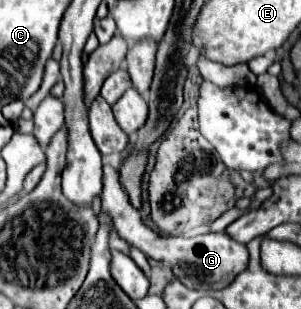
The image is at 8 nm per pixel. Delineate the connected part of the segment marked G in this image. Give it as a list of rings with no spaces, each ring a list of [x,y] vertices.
[[[109,164],[103,166],[103,210],[113,218],[115,230],[123,240],[129,244],[137,246],[145,256],[157,260],[157,262],[167,262],[175,274],[177,280],[181,280],[187,288],[195,290],[207,290],[207,288],[225,288],[227,284],[233,282],[233,278],[247,268],[249,262],[249,252],[247,246],[235,242],[229,238],[225,232],[209,232],[203,236],[195,238],[177,238],[177,236],[161,236],[147,228],[141,218],[139,210],[135,210],[127,198],[127,192],[119,184],[119,174],[115,168]]]

